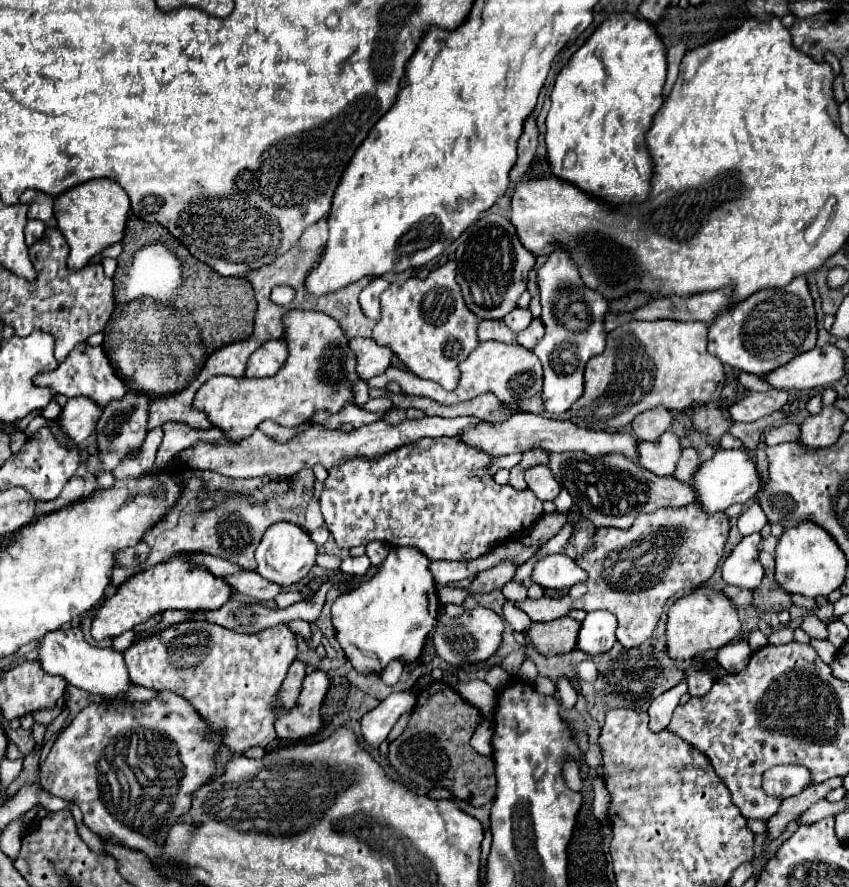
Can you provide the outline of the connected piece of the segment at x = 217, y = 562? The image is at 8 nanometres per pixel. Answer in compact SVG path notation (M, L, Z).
M194 554L192 558L194 558L196 562L208 566L210 572L214 572L214 576L220 576L220 578L236 576L236 574L242 574L242 572L250 572L250 570L246 570L246 568L236 568L234 564L228 564L226 560L220 560L220 558L214 558L214 556L208 556L208 554Z

